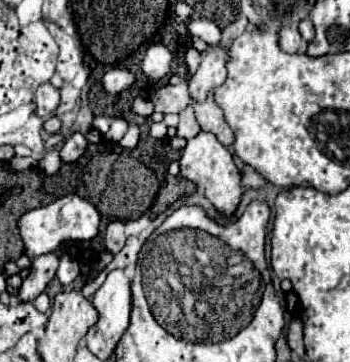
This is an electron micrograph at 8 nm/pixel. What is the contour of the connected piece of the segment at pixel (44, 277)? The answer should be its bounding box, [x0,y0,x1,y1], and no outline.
[17,253,59,303]

